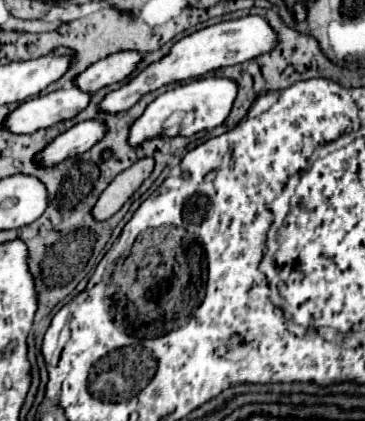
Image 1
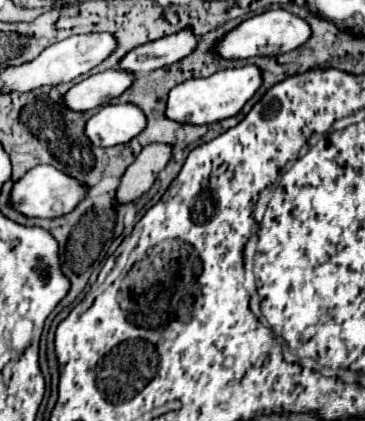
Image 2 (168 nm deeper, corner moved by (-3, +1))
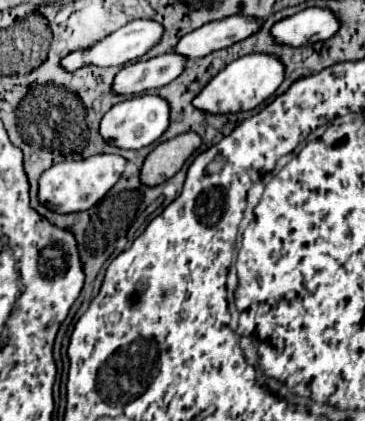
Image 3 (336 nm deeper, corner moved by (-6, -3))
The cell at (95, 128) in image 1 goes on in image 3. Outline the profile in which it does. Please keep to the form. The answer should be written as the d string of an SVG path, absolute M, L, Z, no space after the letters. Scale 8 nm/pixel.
M136 95L132 99L126 99L118 105L114 105L102 119L100 125L100 133L102 137L122 149L142 149L150 143L154 143L170 125L170 105L166 99L158 97L158 95Z

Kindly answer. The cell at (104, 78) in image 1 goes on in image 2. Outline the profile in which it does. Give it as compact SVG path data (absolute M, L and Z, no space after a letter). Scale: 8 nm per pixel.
M183 29L179 33L161 37L157 41L139 45L135 49L131 49L119 63L115 69L119 71L129 71L135 75L141 73L149 73L153 69L171 65L175 61L179 61L181 57L189 55L197 45L197 37L191 33L191 29Z

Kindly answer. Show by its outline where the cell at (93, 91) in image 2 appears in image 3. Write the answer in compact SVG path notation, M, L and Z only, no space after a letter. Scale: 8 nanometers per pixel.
M174 51L152 57L148 61L130 63L124 69L120 69L120 73L116 75L112 91L132 95L132 93L164 87L184 73L186 63L188 63L188 57Z

